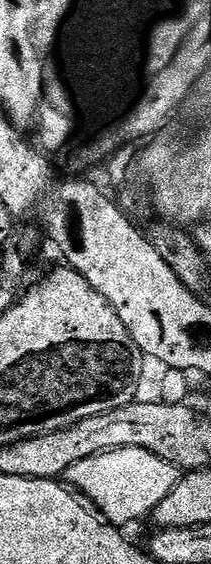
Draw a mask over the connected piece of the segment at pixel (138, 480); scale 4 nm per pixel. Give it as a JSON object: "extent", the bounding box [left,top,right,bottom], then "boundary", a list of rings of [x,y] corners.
{"extent":[67,449,178,527],"boundary":[[[112,449],[110,453],[100,453],[75,463],[67,474],[68,484],[96,512],[118,527],[126,527],[140,517],[148,518],[159,503],[167,499],[178,480],[176,467],[142,449]]]}

